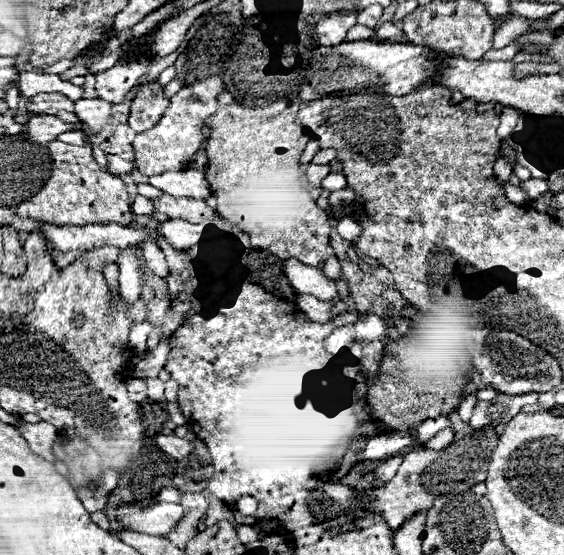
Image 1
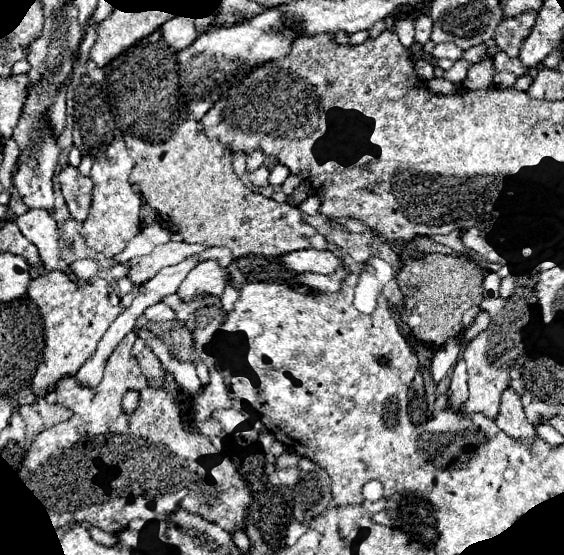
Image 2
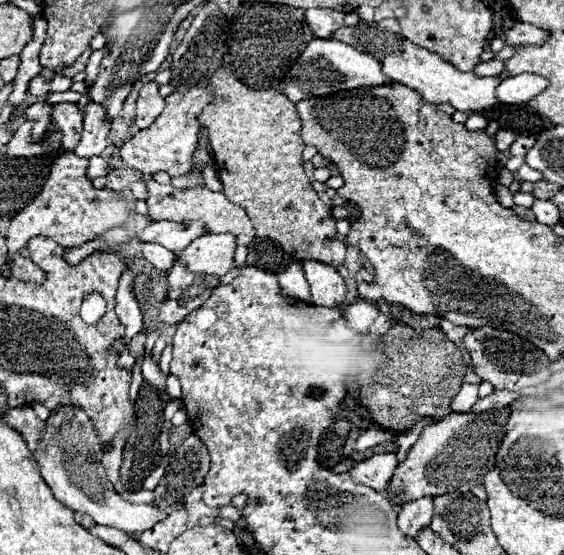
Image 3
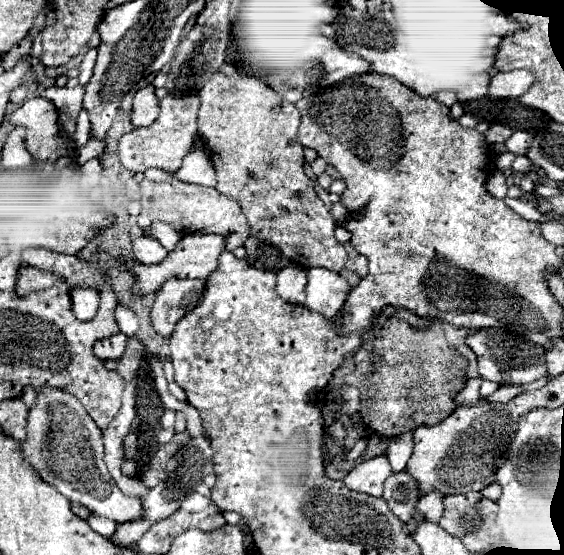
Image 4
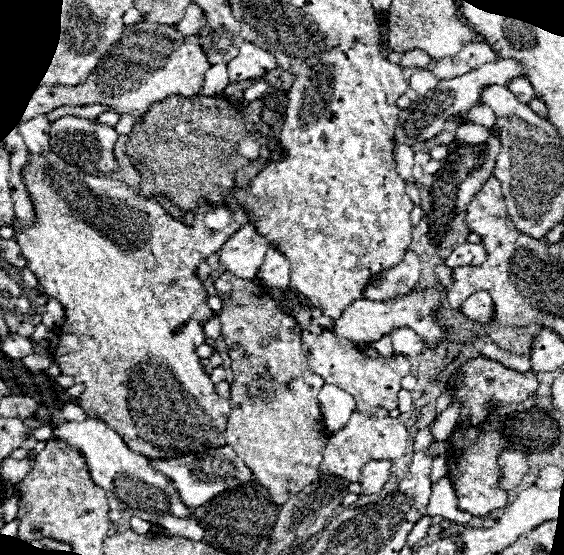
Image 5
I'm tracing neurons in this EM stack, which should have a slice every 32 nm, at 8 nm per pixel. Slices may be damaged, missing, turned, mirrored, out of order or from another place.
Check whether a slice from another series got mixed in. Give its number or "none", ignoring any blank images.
none

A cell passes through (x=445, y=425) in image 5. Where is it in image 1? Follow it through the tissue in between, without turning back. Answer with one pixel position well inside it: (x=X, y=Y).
(x=116, y=164)

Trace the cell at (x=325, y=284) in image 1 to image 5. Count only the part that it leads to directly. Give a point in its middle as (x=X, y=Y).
(x=242, y=253)

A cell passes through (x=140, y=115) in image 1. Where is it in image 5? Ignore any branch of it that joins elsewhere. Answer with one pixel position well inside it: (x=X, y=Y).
(x=374, y=472)

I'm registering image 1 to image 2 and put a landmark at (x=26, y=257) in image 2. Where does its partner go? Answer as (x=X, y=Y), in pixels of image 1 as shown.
(x=66, y=126)

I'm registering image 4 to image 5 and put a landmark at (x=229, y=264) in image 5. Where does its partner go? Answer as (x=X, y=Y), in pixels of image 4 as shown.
(x=337, y=277)

